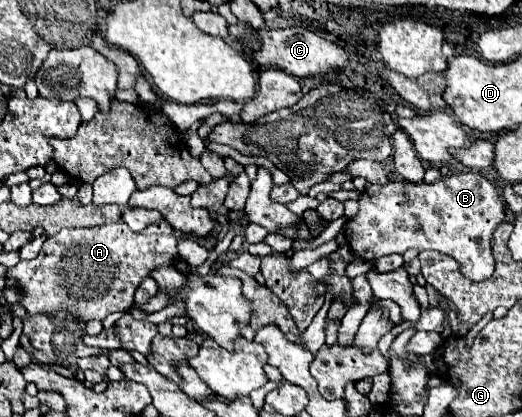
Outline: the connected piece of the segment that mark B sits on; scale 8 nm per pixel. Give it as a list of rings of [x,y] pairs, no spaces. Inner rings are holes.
[[[459,172],[445,176],[433,184],[411,184],[411,182],[389,182],[389,184],[371,184],[359,196],[359,212],[345,226],[345,238],[351,250],[369,262],[389,254],[403,254],[409,248],[419,252],[439,250],[453,256],[463,274],[471,280],[485,280],[495,272],[495,258],[491,252],[491,240],[499,224],[505,222],[505,204],[497,194],[495,186],[481,172]]]

